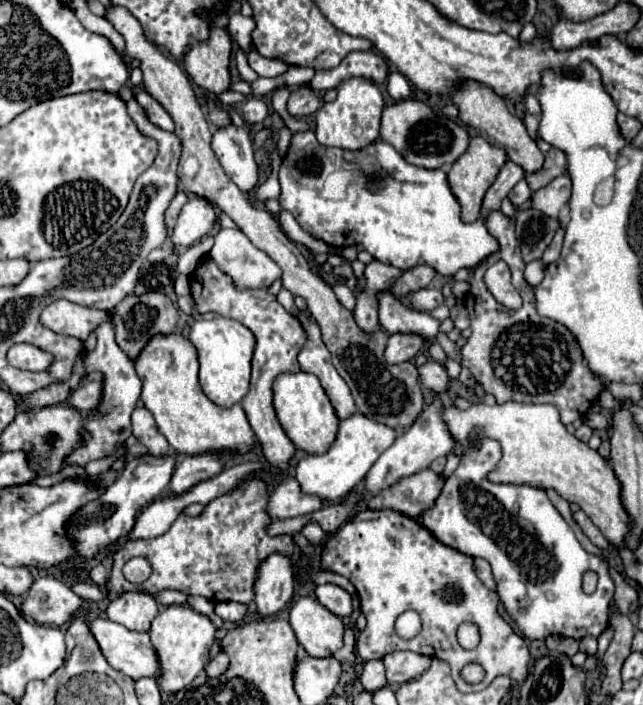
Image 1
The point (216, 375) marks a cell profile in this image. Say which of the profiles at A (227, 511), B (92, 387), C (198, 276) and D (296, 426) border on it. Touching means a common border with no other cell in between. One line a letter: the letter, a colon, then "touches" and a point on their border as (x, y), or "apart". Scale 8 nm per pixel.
A: apart
B: apart
C: touches (253, 347)
D: apart

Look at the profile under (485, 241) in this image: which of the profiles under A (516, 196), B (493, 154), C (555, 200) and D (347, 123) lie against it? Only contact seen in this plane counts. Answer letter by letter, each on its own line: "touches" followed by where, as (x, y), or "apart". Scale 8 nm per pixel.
A: apart
B: touches (457, 201)
C: apart
D: touches (327, 145)

